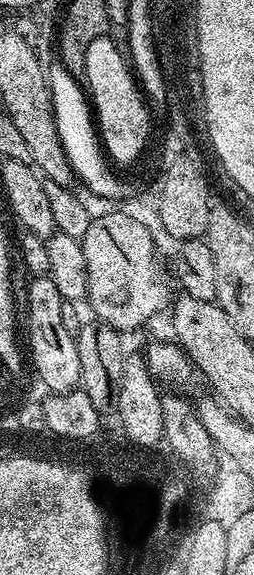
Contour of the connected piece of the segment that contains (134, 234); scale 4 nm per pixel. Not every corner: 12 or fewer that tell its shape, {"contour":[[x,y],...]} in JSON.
{"contour":[[98,214],[81,241],[85,294],[118,333],[157,311],[143,225]]}

